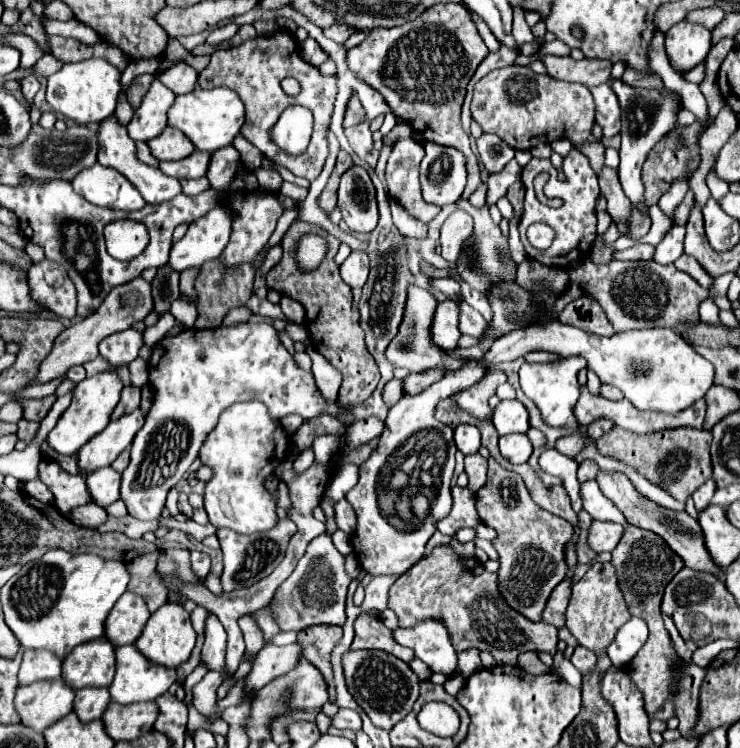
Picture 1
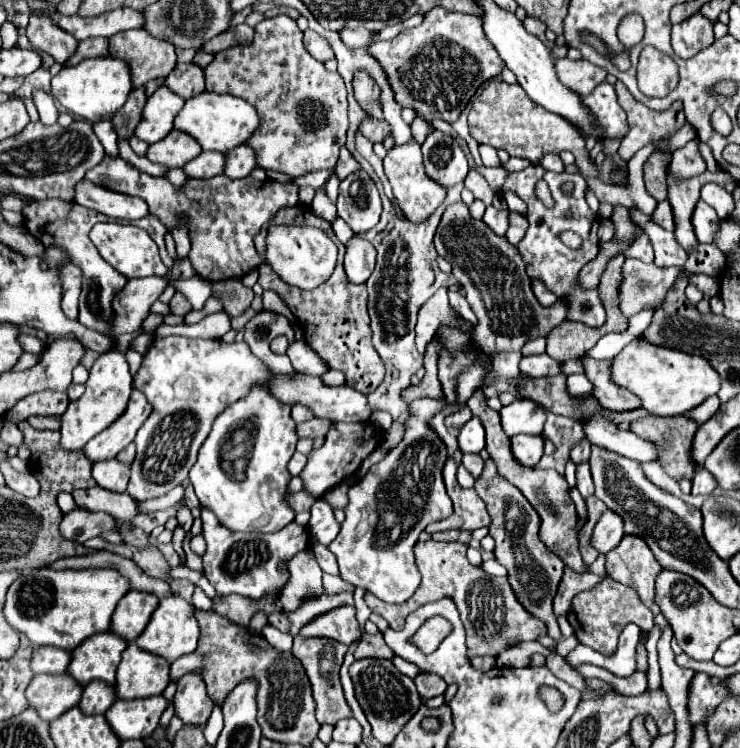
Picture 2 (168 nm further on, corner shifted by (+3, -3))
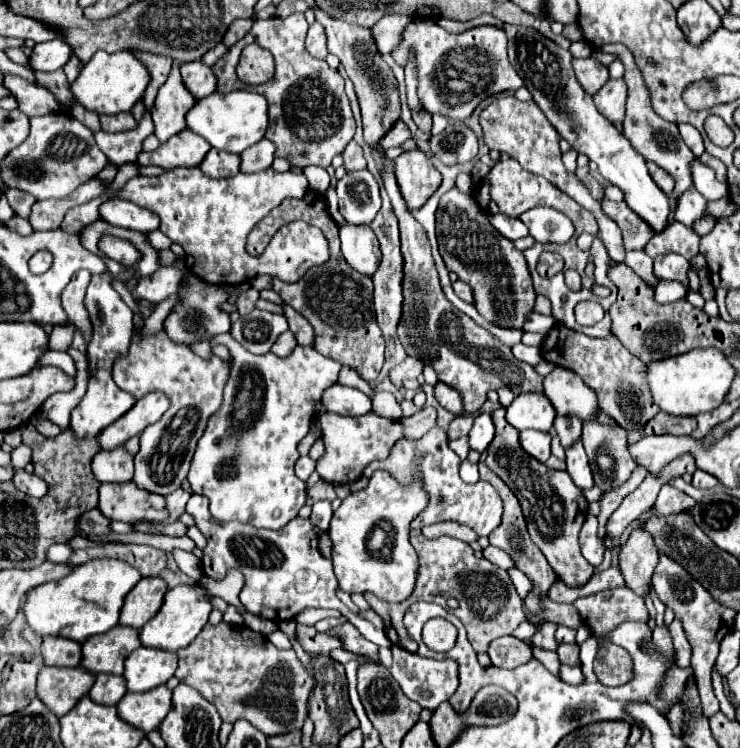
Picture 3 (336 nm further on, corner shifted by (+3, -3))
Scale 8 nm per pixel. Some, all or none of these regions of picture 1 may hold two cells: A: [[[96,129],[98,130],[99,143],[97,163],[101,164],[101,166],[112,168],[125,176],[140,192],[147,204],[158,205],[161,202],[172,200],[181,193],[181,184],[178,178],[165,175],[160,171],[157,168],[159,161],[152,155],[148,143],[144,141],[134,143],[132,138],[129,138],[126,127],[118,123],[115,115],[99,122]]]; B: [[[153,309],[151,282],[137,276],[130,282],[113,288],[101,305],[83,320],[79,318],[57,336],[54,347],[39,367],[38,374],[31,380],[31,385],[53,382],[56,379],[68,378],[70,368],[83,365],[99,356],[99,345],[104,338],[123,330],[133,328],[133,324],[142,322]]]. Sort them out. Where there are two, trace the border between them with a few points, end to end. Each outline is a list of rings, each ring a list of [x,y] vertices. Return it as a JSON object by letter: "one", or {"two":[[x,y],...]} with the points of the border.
{"A":{"two":[[136,143],[136,156],[144,163],[156,168]]},"B":"one"}

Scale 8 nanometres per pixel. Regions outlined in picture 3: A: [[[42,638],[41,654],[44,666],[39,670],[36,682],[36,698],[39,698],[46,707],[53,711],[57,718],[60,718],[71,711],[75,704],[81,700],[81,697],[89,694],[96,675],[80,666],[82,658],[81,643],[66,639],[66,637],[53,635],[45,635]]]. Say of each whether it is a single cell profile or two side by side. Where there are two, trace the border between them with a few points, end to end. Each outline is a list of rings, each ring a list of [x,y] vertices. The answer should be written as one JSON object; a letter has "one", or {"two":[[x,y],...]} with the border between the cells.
{"A":{"two":[[44,666],[62,666],[79,666]]}}

